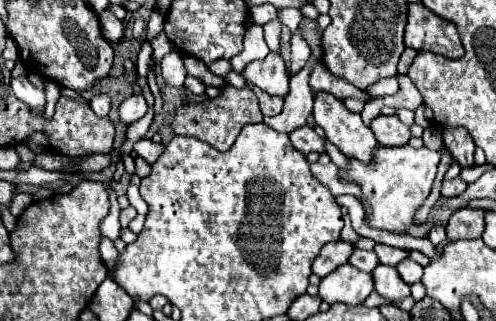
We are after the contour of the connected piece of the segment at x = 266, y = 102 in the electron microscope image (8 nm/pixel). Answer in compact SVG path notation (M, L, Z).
M252 87L252 91L256 93L258 101L260 101L260 111L264 115L278 115L282 111L282 105L284 105L284 99L282 97L276 97L276 95L268 95L264 91L260 91L258 87Z

